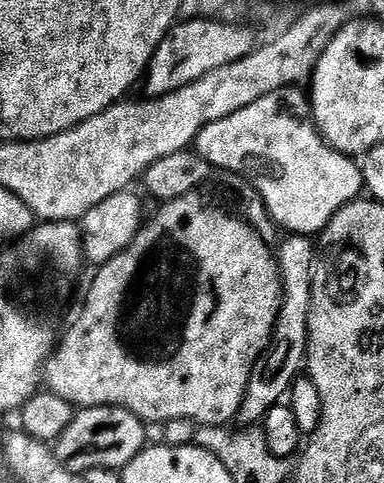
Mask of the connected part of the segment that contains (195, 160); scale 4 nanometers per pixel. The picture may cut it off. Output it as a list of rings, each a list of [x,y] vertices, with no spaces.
[[[186,151],[184,153],[176,153],[175,155],[167,155],[167,159],[159,159],[155,163],[151,163],[151,167],[147,167],[145,176],[143,178],[143,186],[153,197],[158,197],[158,202],[164,203],[166,201],[174,201],[183,195],[200,190],[201,184],[204,181],[209,181],[213,176],[217,176],[217,181],[221,185],[226,185],[231,192],[237,196],[237,201],[241,204],[240,212],[243,214],[246,221],[248,221],[251,228],[255,229],[258,235],[269,246],[273,247],[278,244],[279,226],[273,221],[273,217],[267,211],[267,207],[263,203],[263,199],[259,195],[259,191],[250,181],[245,180],[244,177],[237,173],[232,173],[229,169],[215,170],[213,164],[207,159],[203,159],[196,151]]]

